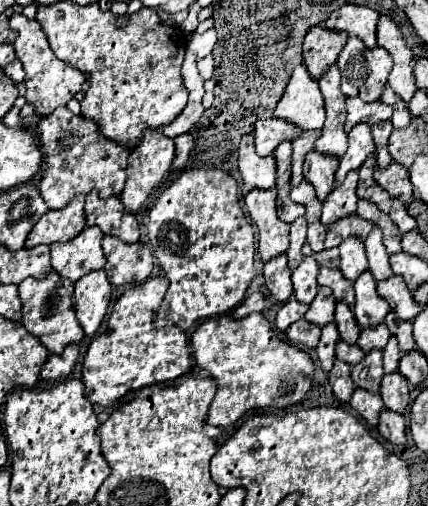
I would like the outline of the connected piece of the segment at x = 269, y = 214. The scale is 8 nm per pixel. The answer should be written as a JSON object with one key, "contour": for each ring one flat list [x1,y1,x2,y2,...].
{"contour":[[254,188,246,194,244,202,246,202,246,208,248,208,254,224,258,226,260,258,266,262,266,260,286,252,290,224,282,222,276,216,276,188,268,188,268,190]]}

